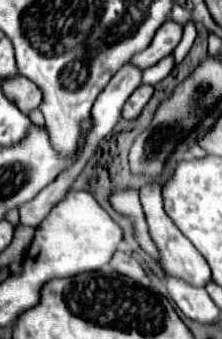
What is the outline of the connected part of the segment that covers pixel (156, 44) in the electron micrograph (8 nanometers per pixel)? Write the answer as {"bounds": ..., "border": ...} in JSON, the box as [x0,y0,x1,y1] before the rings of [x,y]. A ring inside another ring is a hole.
{"bounds":[129,21,183,69],"border":[[[165,21],[165,23],[157,29],[151,45],[149,45],[145,51],[133,55],[133,59],[131,59],[129,63],[131,63],[131,65],[137,65],[139,69],[147,69],[147,67],[155,65],[157,61],[161,61],[163,57],[167,57],[167,55],[173,53],[173,49],[175,49],[175,47],[179,45],[179,41],[181,41],[181,35],[183,35],[183,27],[181,27],[179,23],[175,23],[175,21]]]}

